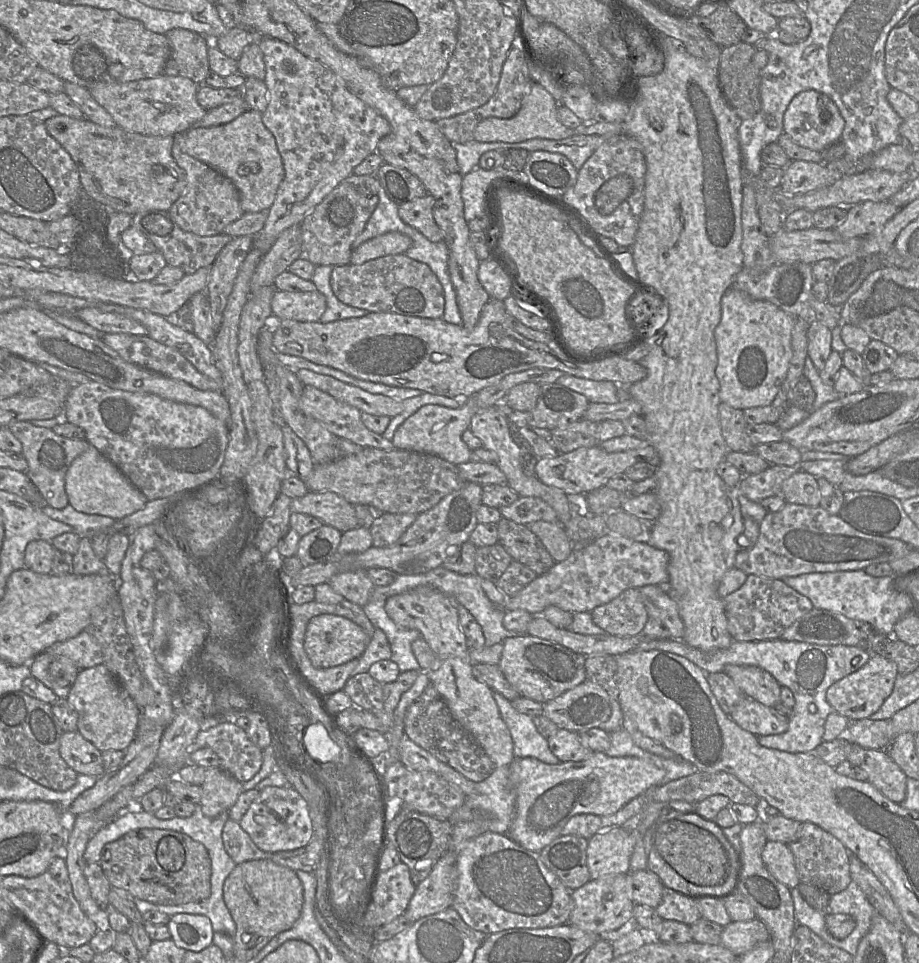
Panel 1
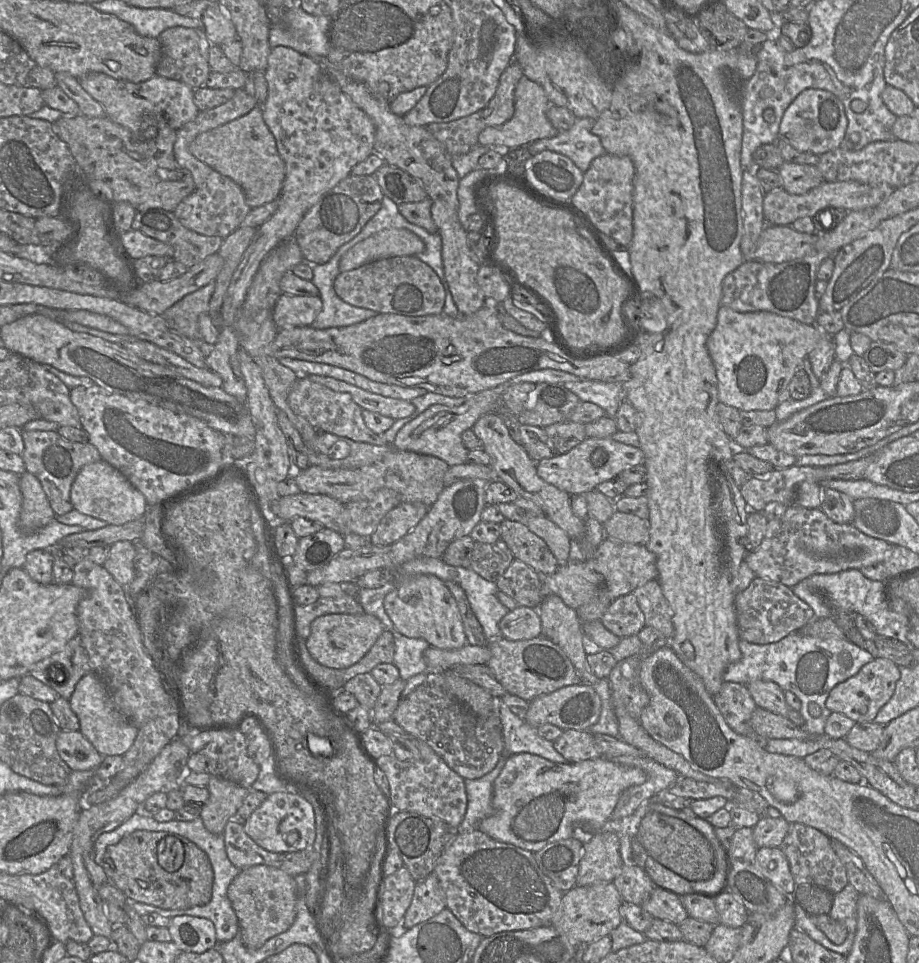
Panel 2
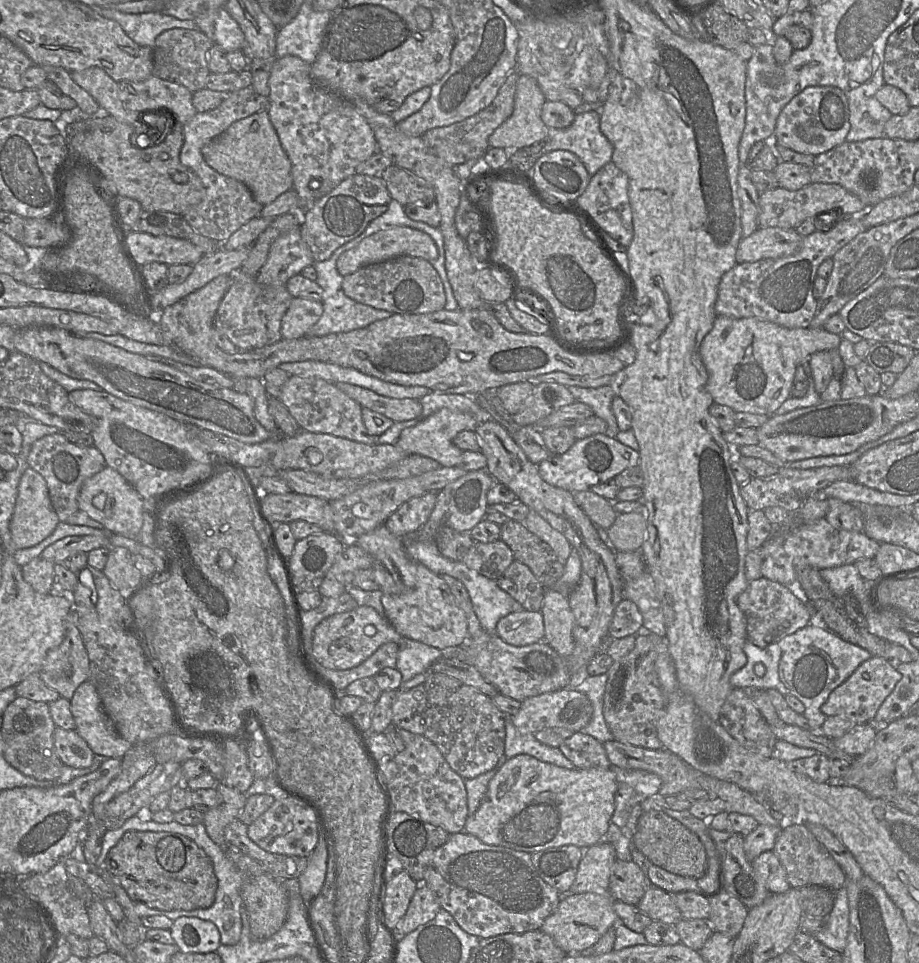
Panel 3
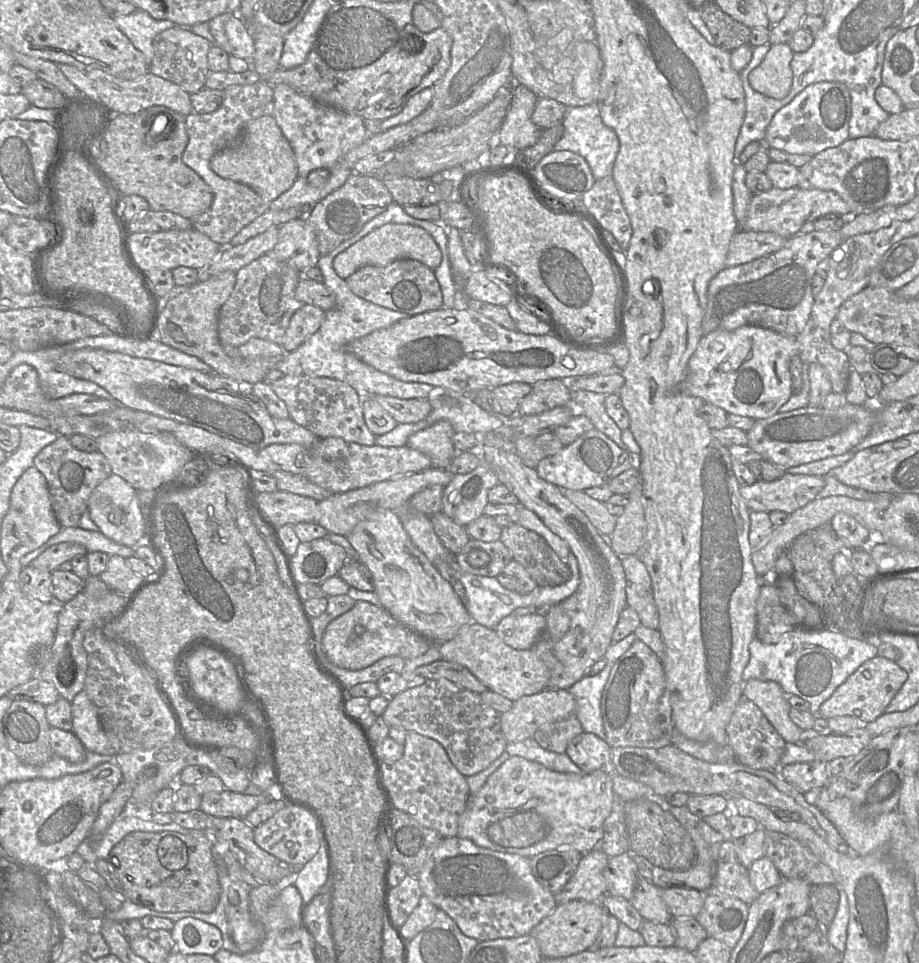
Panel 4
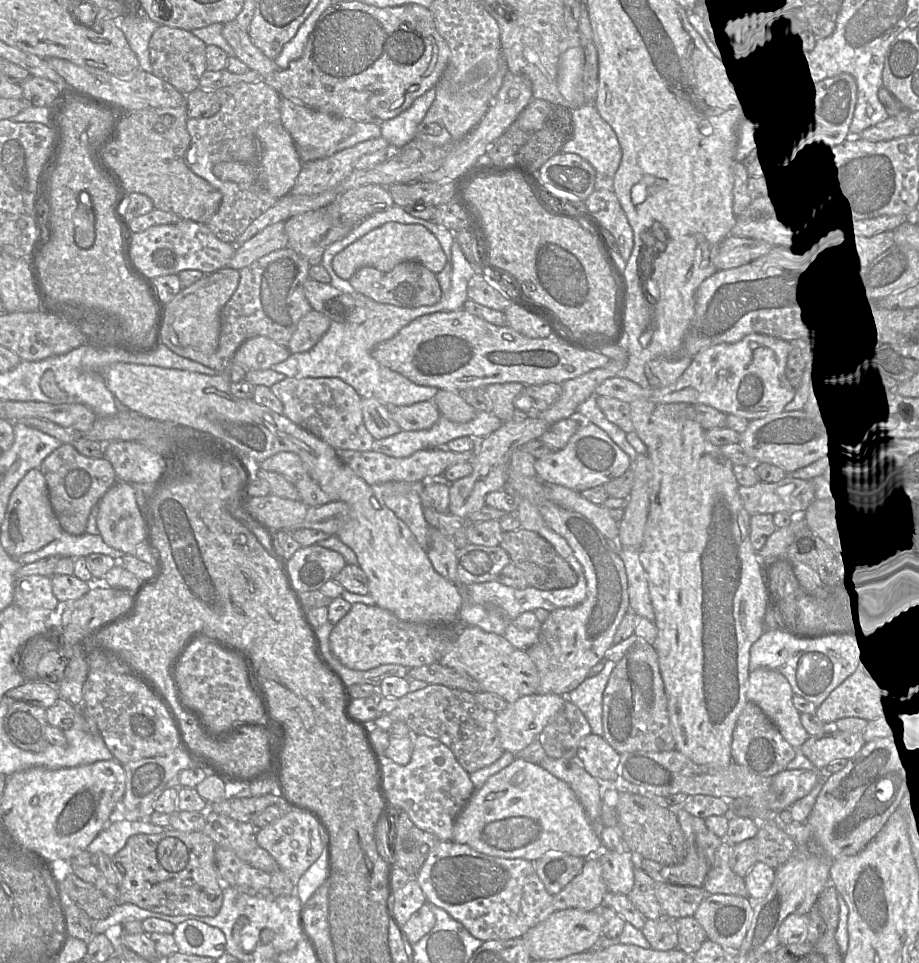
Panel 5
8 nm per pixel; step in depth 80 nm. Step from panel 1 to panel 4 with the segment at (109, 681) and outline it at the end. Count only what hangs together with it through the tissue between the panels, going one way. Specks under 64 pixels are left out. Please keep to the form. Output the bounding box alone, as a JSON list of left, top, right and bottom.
[71,690,116,755]

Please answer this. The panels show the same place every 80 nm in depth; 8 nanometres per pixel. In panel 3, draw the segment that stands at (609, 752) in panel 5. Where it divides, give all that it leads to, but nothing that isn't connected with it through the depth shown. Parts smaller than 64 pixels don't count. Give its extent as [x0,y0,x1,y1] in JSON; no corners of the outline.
[559,731,612,769]

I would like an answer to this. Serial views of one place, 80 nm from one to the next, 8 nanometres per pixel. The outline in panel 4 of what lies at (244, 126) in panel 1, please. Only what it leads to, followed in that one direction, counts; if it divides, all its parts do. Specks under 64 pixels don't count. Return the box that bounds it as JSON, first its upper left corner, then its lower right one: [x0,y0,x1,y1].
[210,116,298,202]

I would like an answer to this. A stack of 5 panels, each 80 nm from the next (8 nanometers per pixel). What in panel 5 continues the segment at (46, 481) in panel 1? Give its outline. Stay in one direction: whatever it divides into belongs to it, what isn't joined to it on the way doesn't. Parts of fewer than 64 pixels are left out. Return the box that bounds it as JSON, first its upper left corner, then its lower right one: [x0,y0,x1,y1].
[38,443,117,535]

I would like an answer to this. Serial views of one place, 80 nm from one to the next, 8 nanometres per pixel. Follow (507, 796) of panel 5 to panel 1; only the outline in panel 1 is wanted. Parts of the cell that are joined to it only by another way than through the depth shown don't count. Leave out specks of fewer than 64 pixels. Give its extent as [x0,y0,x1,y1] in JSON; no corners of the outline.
[507,752,665,852]

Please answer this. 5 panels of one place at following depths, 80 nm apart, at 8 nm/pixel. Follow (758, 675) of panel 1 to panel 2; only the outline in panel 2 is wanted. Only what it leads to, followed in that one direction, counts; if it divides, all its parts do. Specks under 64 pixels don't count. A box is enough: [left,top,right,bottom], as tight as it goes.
[746,680,792,717]

